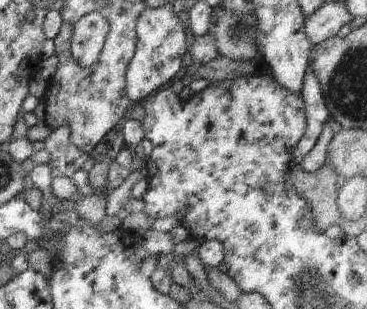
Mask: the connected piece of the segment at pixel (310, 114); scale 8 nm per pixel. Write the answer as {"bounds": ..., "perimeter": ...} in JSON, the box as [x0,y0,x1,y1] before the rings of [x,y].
{"bounds":[292,68,329,168],"perimeter":[[[310,68],[304,73],[300,97],[302,97],[303,101],[306,129],[304,129],[304,135],[302,135],[300,141],[294,145],[292,150],[293,168],[297,168],[300,159],[314,147],[322,125],[329,117],[322,92],[320,91],[319,80],[316,79],[316,75]]]}

